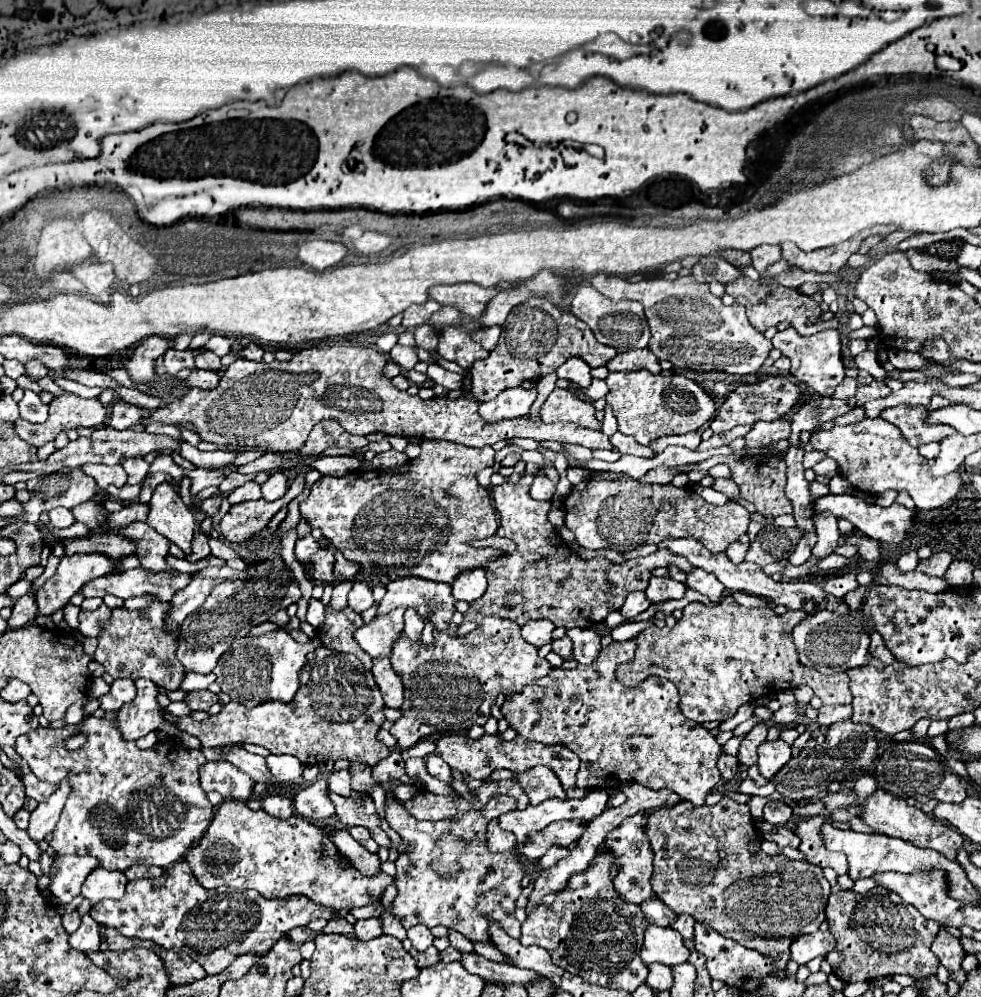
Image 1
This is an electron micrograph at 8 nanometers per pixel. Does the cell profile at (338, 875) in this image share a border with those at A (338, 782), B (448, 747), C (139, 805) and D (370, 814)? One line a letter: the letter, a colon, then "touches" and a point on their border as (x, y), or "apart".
A: apart
B: apart
C: touches (203, 835)
D: apart

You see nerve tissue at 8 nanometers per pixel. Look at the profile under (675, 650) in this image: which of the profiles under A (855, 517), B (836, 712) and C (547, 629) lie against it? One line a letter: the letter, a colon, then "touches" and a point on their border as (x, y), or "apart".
A: apart
B: touches (837, 704)
C: apart

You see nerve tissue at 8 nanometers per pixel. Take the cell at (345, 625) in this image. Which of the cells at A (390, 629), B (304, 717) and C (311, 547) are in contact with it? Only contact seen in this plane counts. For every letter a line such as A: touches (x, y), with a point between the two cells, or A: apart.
A: touches (360, 645)
B: touches (349, 653)
C: apart

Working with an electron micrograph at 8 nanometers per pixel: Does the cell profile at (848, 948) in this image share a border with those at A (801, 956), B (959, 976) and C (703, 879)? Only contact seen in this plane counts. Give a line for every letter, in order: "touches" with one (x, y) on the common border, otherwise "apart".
A: touches (835, 942)
B: touches (931, 945)
C: touches (825, 906)

